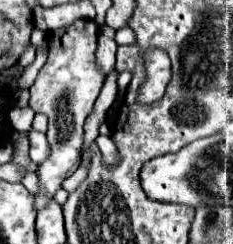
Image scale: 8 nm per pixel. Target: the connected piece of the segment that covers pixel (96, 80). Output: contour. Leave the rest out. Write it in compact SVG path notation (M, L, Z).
M77 20L67 28L57 28L49 34L49 58L41 68L37 80L29 88L29 104L35 112L49 116L47 140L51 154L37 166L39 192L35 194L35 210L41 212L61 188L63 180L69 178L81 160L81 142L83 142L83 124L103 86L103 76L95 66L95 48L97 48L97 24L93 20Z

